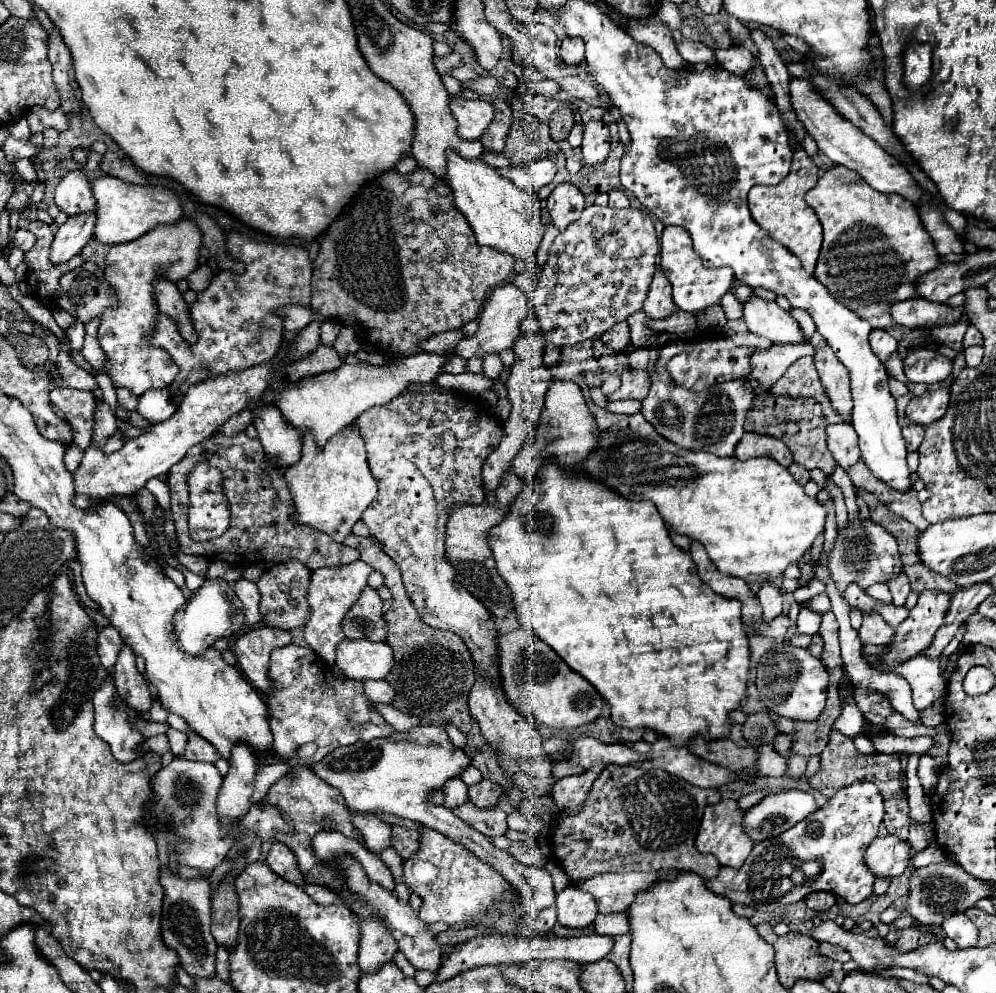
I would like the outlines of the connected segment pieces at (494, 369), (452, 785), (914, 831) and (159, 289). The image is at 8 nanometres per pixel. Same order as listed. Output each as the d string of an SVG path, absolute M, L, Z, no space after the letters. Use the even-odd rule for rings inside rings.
M484 354L482 356L482 362L484 362L484 370L482 370L482 374L486 376L486 378L498 378L500 376L500 372L504 370L504 364L502 364L502 360L500 360L500 356L498 354Z
M450 778L446 780L444 784L444 806L446 808L454 808L454 806L460 806L468 800L468 788L466 784L462 782L462 778Z
M910 820L910 834L908 834L908 842L910 842L910 846L912 846L916 852L920 852L920 850L924 850L926 846L930 846L930 844L932 844L932 842L926 838L926 834L924 834L922 826L920 826L918 822L914 822L914 820Z
M154 278L154 296L156 296L156 302L158 302L158 308L170 316L170 318L176 318L176 322L180 324L180 330L182 330L182 336L194 344L196 342L196 334L194 330L190 328L190 318L186 316L186 302L182 300L182 294L180 290L176 288L176 284L172 284L168 278Z

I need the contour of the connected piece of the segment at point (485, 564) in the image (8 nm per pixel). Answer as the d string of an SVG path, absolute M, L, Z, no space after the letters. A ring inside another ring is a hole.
M454 504L450 508L450 518L446 524L446 560L456 568L456 582L464 586L474 598L478 598L490 614L496 618L504 618L508 612L514 610L510 600L510 592L502 578L496 572L492 552L486 542L486 532L502 520L504 512L490 504Z

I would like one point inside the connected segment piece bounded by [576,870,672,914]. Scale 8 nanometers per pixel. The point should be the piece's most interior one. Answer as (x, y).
(613, 892)

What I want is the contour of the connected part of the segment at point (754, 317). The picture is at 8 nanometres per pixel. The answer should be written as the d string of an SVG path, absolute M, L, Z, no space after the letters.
M752 296L744 302L744 322L752 334L768 338L772 344L804 344L802 328L798 322L782 310L776 302L766 302L758 296Z

